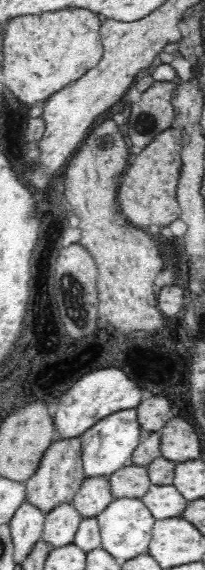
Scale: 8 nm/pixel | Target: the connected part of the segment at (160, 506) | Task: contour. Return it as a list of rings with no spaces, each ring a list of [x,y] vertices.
[[[151,485],[141,500],[155,521],[182,516],[188,503],[173,485]]]

